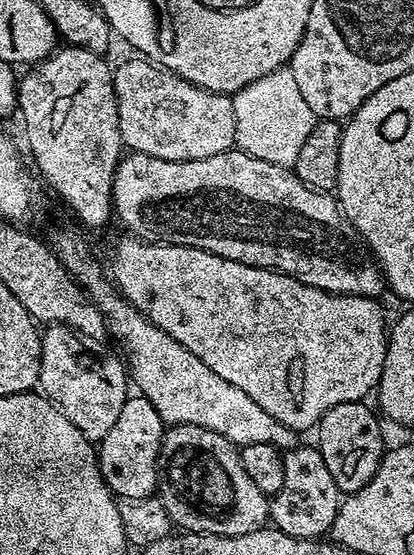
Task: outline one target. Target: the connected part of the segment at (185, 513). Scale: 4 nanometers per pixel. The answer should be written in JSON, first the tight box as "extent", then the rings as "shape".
{"extent":[158,426,270,536],"shape":[[[168,426],[164,443],[160,445],[160,481],[158,496],[164,502],[173,527],[193,534],[221,534],[242,536],[255,530],[265,529],[270,518],[269,495],[258,492],[254,480],[246,476],[238,447],[210,428],[197,426]]]}

